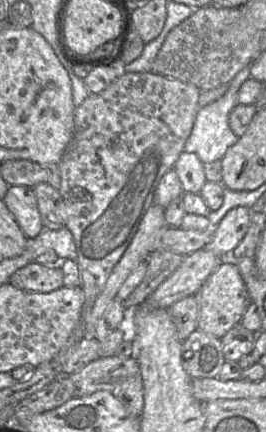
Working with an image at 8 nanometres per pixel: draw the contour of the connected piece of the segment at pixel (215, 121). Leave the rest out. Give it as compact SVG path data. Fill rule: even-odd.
M248 65L236 74L229 84L201 91L198 99L199 110L191 134L184 144L184 151L197 155L203 164L223 158L228 148L238 140L229 126L229 114L238 104L238 91L241 85L250 77L250 65Z

